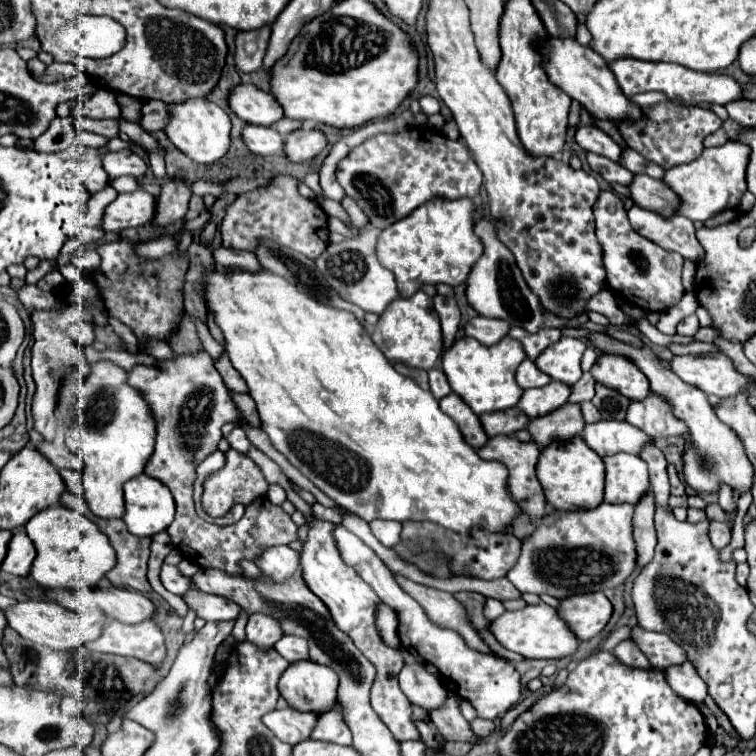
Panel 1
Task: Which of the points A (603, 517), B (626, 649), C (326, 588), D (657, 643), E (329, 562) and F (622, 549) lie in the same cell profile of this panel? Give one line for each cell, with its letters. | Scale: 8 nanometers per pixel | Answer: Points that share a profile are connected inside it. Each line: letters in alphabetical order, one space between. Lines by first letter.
A F
B
C E
D

